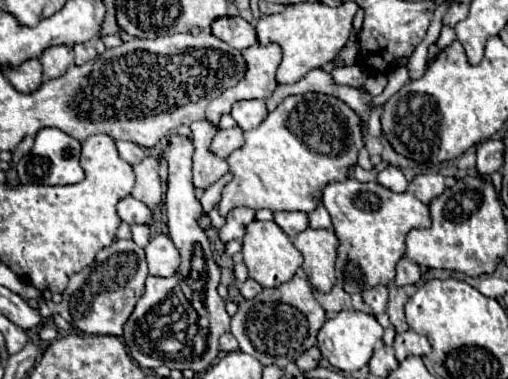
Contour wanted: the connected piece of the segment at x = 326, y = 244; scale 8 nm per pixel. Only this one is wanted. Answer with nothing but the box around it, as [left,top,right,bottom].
[294,228,340,292]

